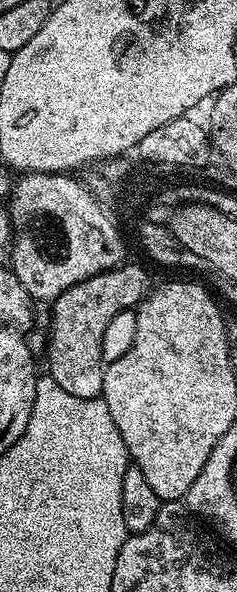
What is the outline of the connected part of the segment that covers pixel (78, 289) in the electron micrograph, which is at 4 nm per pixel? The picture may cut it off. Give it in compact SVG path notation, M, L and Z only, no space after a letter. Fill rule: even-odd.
M121 264L98 276L90 276L53 298L52 323L46 326L47 373L66 392L83 398L98 398L104 392L104 337L108 325L123 310L131 311L150 293L148 274L140 266Z

